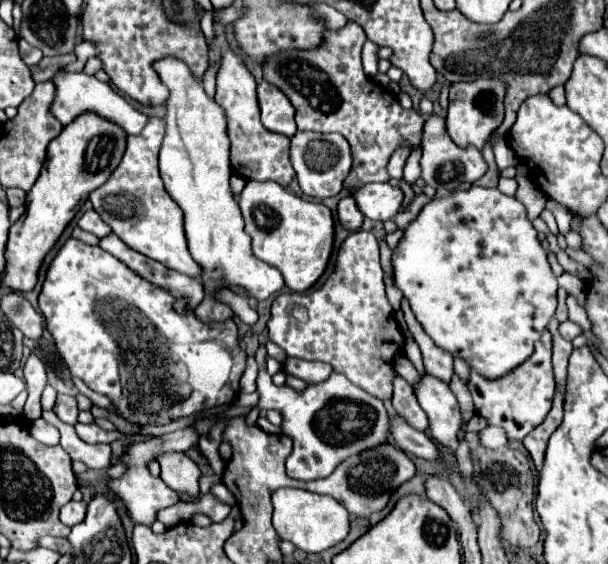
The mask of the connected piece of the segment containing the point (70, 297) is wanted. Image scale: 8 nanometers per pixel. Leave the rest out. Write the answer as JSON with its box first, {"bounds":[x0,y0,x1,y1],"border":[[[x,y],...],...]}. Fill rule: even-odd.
{"bounds":[38,237,246,425],"border":[[[70,237],[48,267],[38,303],[70,373],[80,377],[90,389],[110,397],[120,415],[134,425],[166,425],[202,409],[230,403],[238,395],[238,381],[246,367],[246,353],[238,347],[238,329],[234,321],[228,319],[224,323],[206,325],[208,329],[214,329],[214,339],[210,339],[210,335],[204,339],[206,327],[194,317],[194,313],[178,315],[172,309],[172,295],[144,281],[100,247]],[[202,341],[214,341],[220,347],[172,347]]]}

